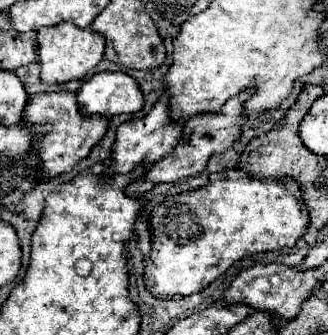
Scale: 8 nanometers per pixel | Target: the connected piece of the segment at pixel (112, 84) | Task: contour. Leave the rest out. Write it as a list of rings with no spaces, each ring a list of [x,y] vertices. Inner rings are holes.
[[[123,71],[95,73],[77,91],[79,107],[85,115],[121,115],[143,109],[145,99],[139,83]]]

